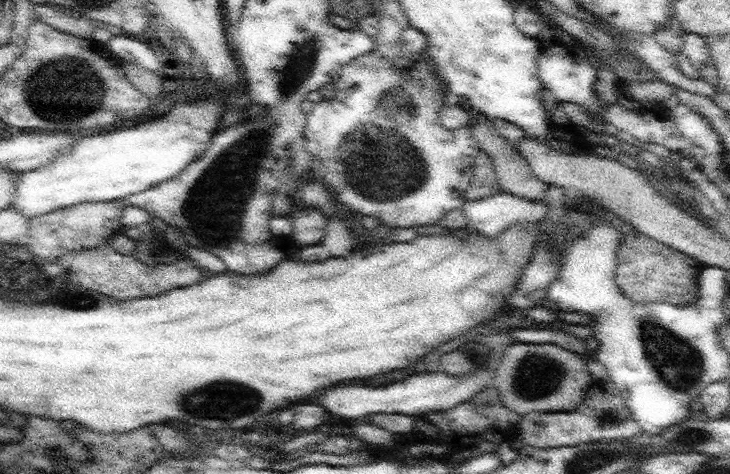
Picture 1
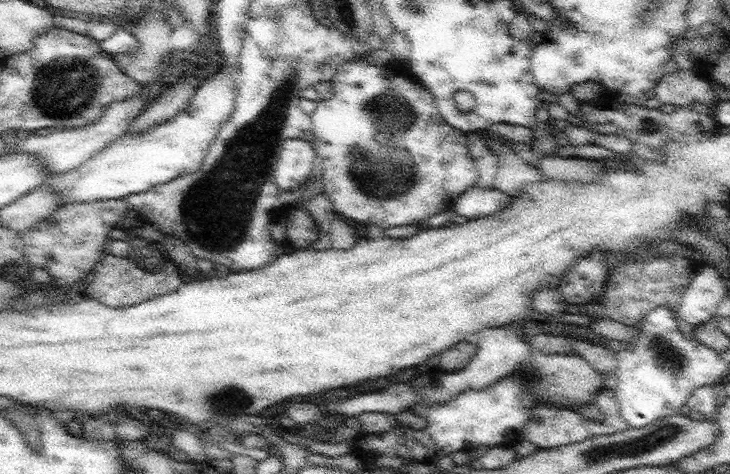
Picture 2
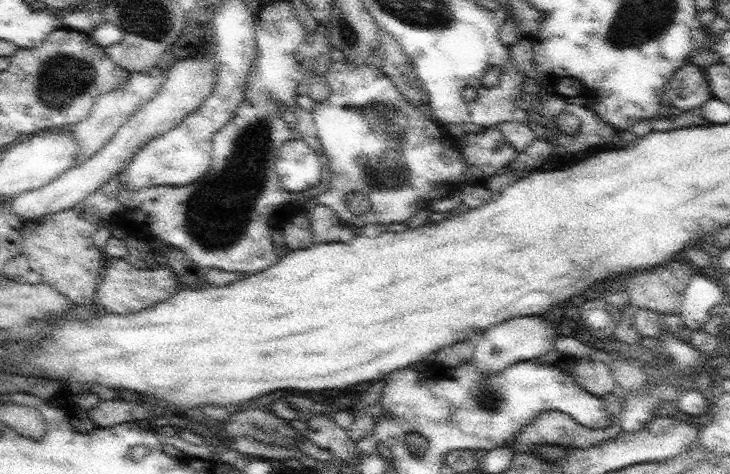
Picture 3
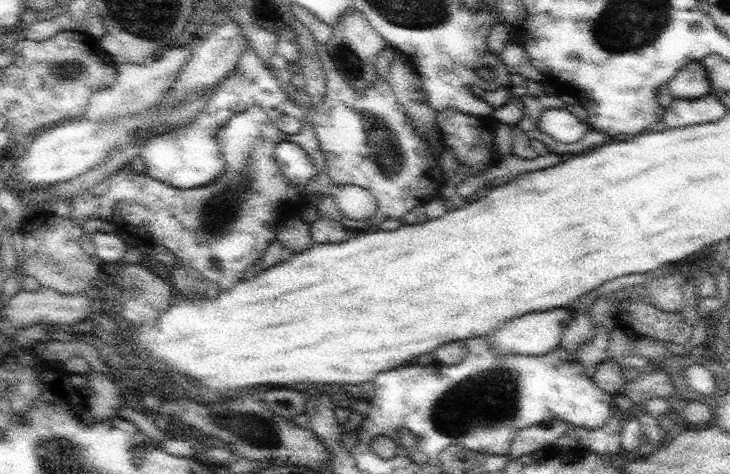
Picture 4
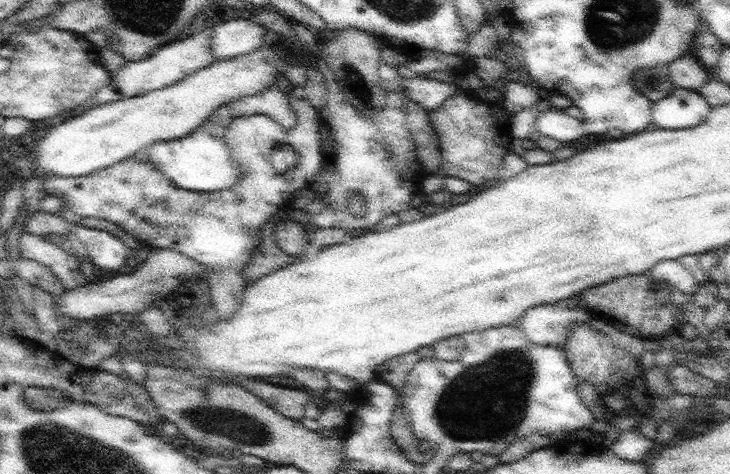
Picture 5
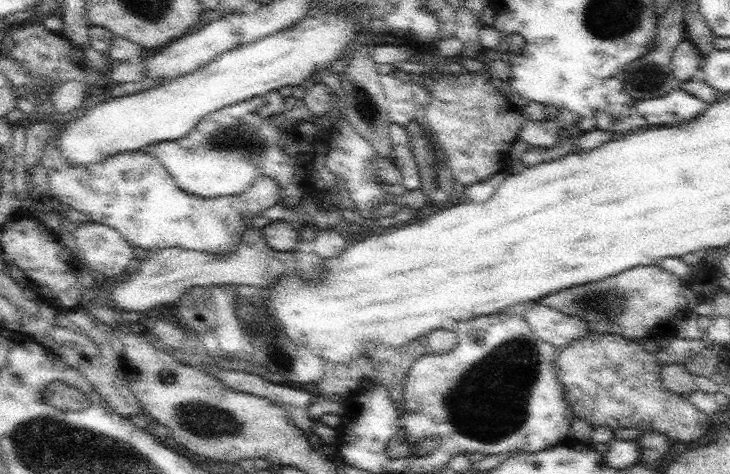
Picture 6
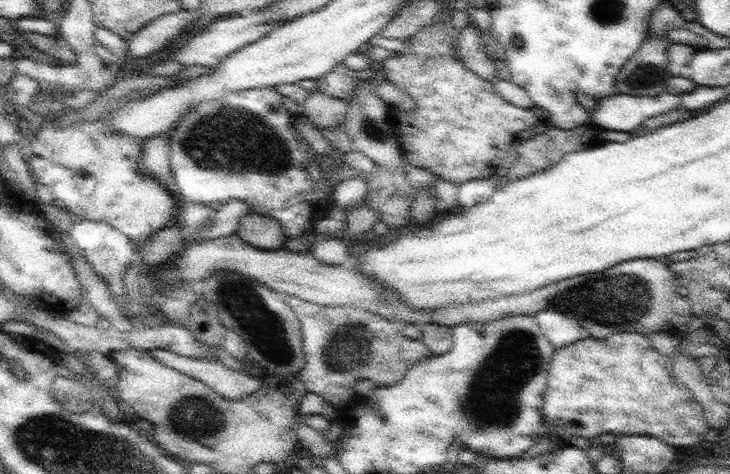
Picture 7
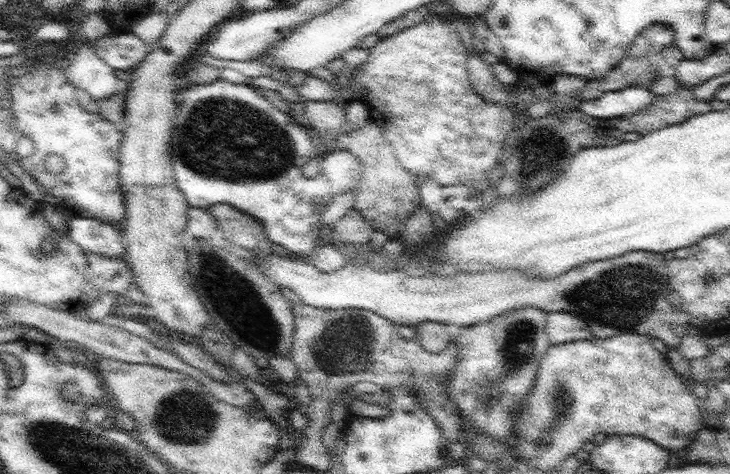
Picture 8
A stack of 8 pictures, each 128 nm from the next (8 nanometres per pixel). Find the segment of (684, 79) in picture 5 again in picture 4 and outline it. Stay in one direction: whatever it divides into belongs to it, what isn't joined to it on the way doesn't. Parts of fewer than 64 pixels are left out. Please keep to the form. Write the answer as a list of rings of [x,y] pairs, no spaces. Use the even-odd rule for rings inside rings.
[[[690,62],[680,69],[668,82],[674,98],[694,100],[712,92],[711,84],[702,62]]]

